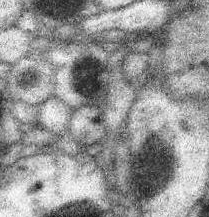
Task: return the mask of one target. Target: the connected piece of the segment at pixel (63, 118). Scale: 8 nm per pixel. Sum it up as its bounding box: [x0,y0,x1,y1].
[39,95,74,138]

